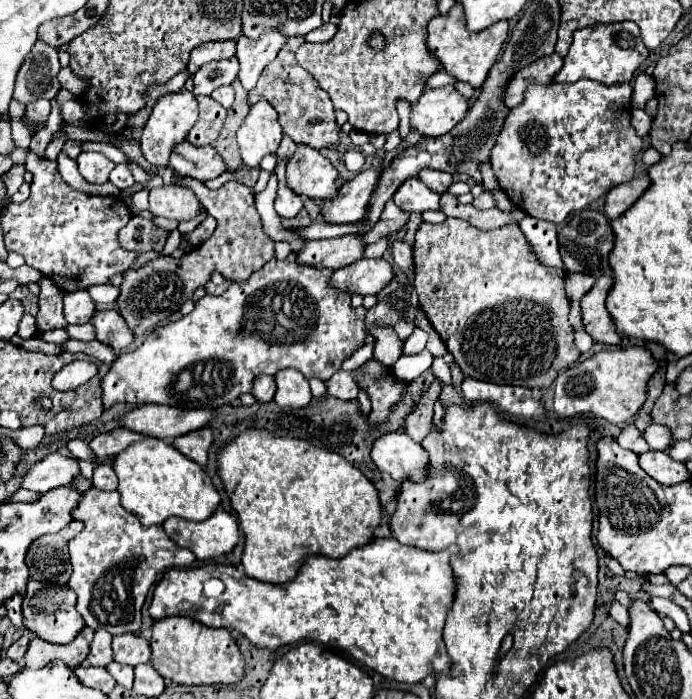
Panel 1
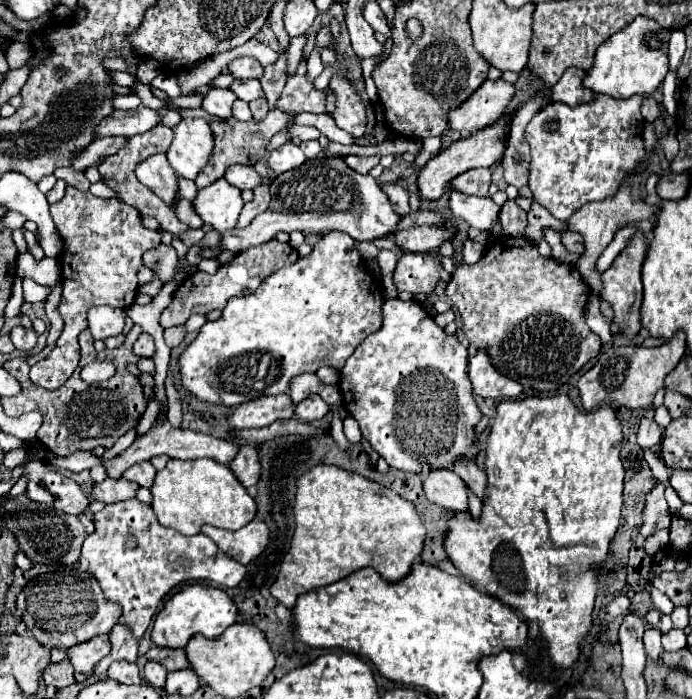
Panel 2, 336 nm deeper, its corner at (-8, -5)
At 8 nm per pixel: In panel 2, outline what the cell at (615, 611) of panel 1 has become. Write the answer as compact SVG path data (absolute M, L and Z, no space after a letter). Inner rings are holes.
M646 629L644 633L644 647L646 647L646 655L654 661L660 661L660 655L664 653L662 645L660 645L660 631L658 629Z

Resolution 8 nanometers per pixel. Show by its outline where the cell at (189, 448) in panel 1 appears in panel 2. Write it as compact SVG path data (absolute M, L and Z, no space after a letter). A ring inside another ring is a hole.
M242 445L240 453L236 455L236 459L230 463L230 469L234 471L234 475L238 477L238 481L248 489L254 487L260 479L260 459L258 459L258 451L254 447Z

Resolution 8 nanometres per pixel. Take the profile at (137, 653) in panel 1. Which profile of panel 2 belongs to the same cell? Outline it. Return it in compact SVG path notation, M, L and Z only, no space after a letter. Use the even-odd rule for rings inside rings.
M152 645L150 651L146 653L146 657L152 659L152 661L162 663L168 671L188 669L188 667L190 667L184 649L164 649L164 647L156 647L156 645Z

